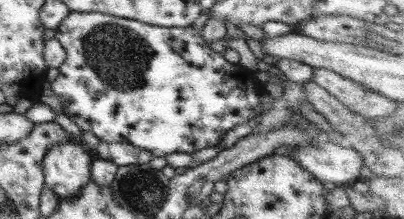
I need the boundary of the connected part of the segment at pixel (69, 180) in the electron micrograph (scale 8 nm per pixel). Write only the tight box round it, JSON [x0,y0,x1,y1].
[43,140,91,199]

